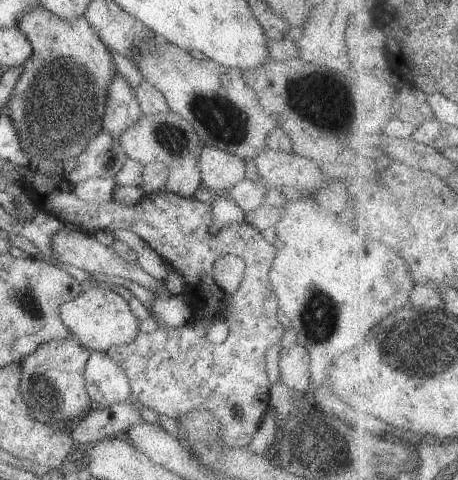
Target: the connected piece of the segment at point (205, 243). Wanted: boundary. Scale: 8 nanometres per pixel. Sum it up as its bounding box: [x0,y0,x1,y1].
[20,167,283,448]

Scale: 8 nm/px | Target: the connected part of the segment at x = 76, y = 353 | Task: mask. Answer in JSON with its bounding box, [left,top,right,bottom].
[19,338,92,424]

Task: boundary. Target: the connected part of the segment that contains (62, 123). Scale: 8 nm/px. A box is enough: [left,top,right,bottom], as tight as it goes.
[5,7,115,167]

